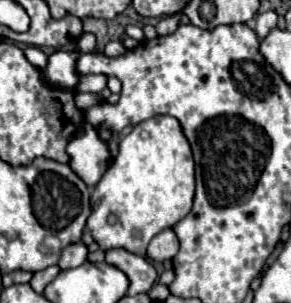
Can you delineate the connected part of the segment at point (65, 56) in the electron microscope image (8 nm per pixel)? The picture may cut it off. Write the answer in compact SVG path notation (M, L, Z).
M59 50L59 52L51 54L47 68L41 70L47 84L75 90L79 84L79 74L75 72L75 60L77 60L75 52L61 52Z

